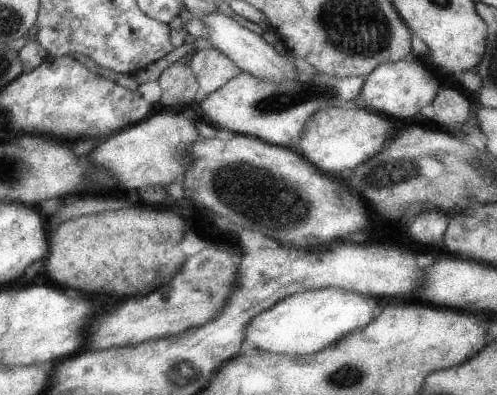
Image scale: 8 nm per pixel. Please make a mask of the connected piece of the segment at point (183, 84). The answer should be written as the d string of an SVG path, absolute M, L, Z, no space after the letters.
M183 59L169 64L169 68L159 75L158 84L161 90L158 102L164 108L171 108L175 104L187 106L198 94L195 75Z

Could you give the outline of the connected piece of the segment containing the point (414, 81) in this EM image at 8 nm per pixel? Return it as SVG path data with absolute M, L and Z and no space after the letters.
M408 57L397 62L380 64L364 79L360 95L370 102L371 109L377 114L392 120L414 118L423 106L430 104L440 86L441 77L428 65L426 60Z

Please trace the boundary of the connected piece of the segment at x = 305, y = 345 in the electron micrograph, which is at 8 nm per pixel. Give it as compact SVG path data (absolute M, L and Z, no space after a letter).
M319 288L292 294L251 318L245 326L243 340L251 341L257 351L287 356L307 356L319 352L345 334L371 322L377 310L377 299L341 288Z

